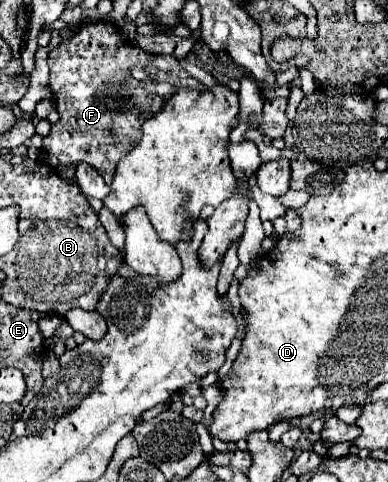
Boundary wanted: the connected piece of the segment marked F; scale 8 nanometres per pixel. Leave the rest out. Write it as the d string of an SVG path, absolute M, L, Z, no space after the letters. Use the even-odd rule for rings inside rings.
M111 21L81 23L81 27L77 27L71 39L65 39L55 51L49 53L49 69L51 69L49 85L53 89L53 97L55 97L61 119L51 125L51 133L43 139L43 149L49 155L57 157L61 165L73 165L79 161L89 163L91 167L99 171L99 175L105 179L107 185L113 183L119 159L139 143L143 135L141 131L143 123L161 111L163 101L179 87L191 87L191 89L203 87L199 81L189 77L189 73L177 63L175 57L165 55L165 53L155 55L155 53L135 47L123 35L121 27ZM133 65L141 65L147 71L145 81L133 79L131 75Z

